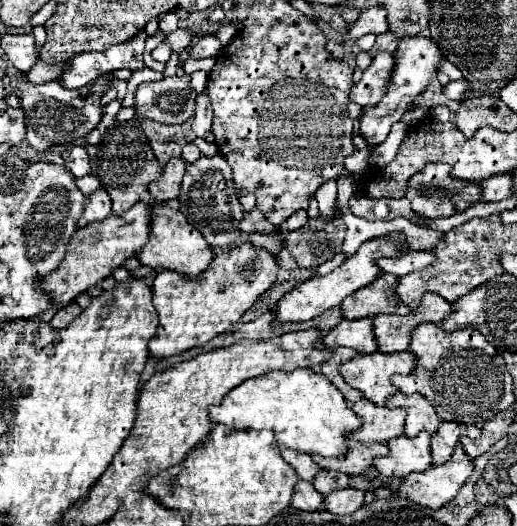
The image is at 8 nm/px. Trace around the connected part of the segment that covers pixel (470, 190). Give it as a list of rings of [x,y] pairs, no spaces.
[[[425,164],[425,168],[413,176],[411,188],[407,198],[413,204],[413,212],[419,214],[421,218],[439,218],[439,216],[453,216],[457,212],[467,210],[469,206],[477,204],[481,198],[481,188],[475,182],[463,182],[463,180],[453,180],[449,176],[451,168],[447,164]]]

